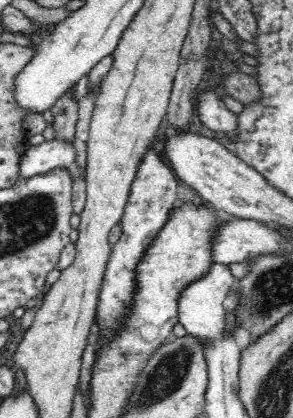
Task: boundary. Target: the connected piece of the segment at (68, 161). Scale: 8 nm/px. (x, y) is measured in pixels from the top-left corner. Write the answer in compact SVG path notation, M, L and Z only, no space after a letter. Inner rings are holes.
M54 139L40 145L30 145L20 155L18 169L22 179L42 178L44 173L52 171L54 167L65 167L73 180L79 177L73 144Z

